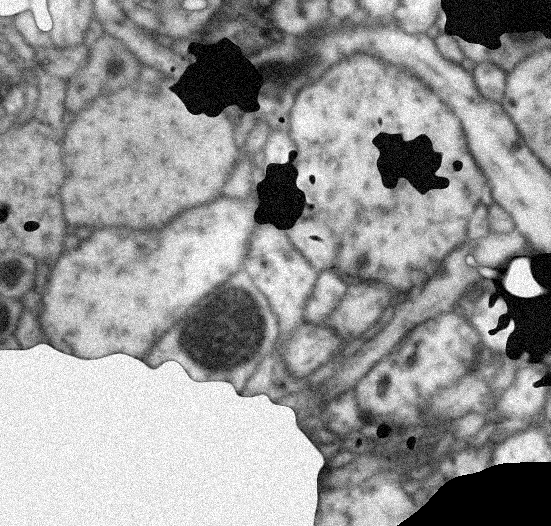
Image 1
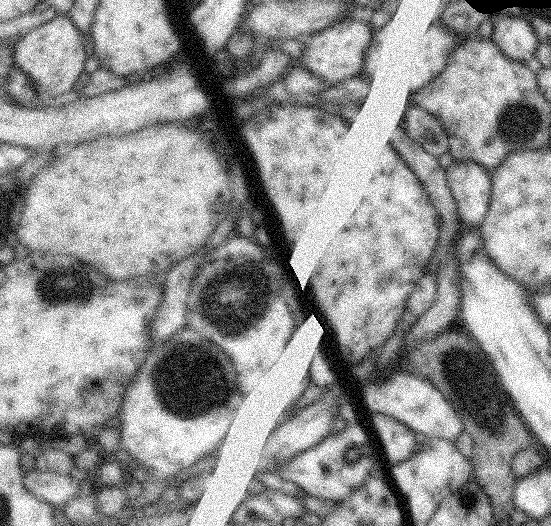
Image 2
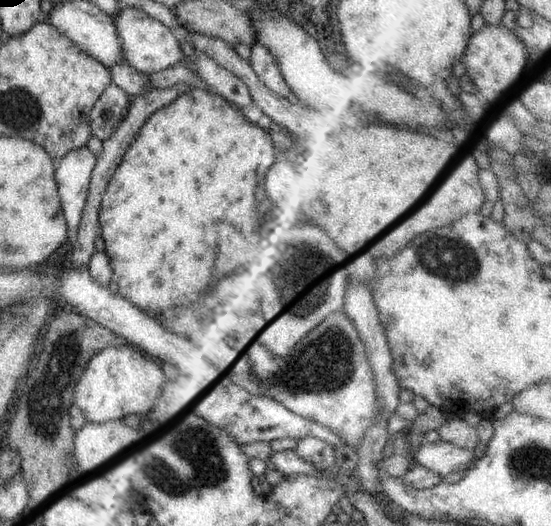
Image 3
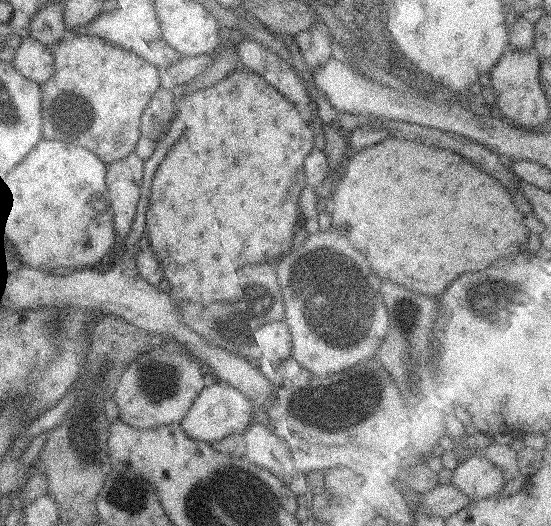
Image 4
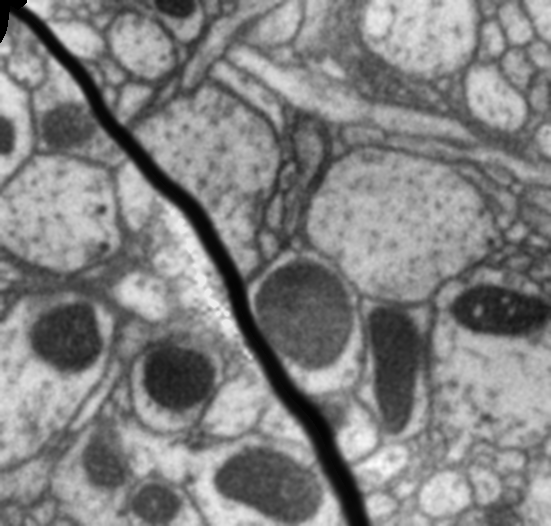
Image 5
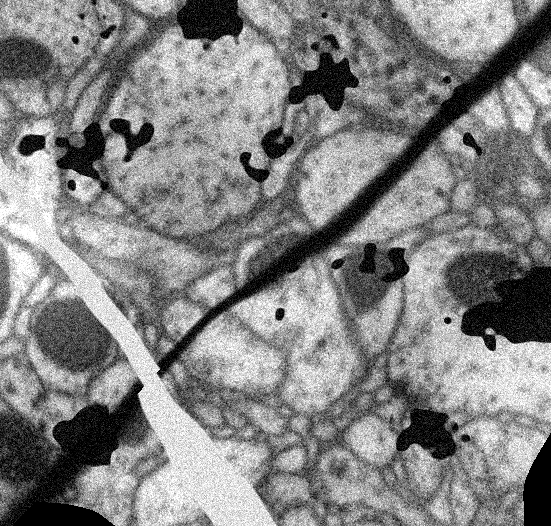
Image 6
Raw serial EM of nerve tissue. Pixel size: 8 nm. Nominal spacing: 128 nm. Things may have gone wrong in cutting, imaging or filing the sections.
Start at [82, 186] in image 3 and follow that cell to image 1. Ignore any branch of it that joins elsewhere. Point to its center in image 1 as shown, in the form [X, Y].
[489, 80]

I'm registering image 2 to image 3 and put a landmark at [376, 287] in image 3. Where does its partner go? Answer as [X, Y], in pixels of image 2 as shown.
[140, 315]

